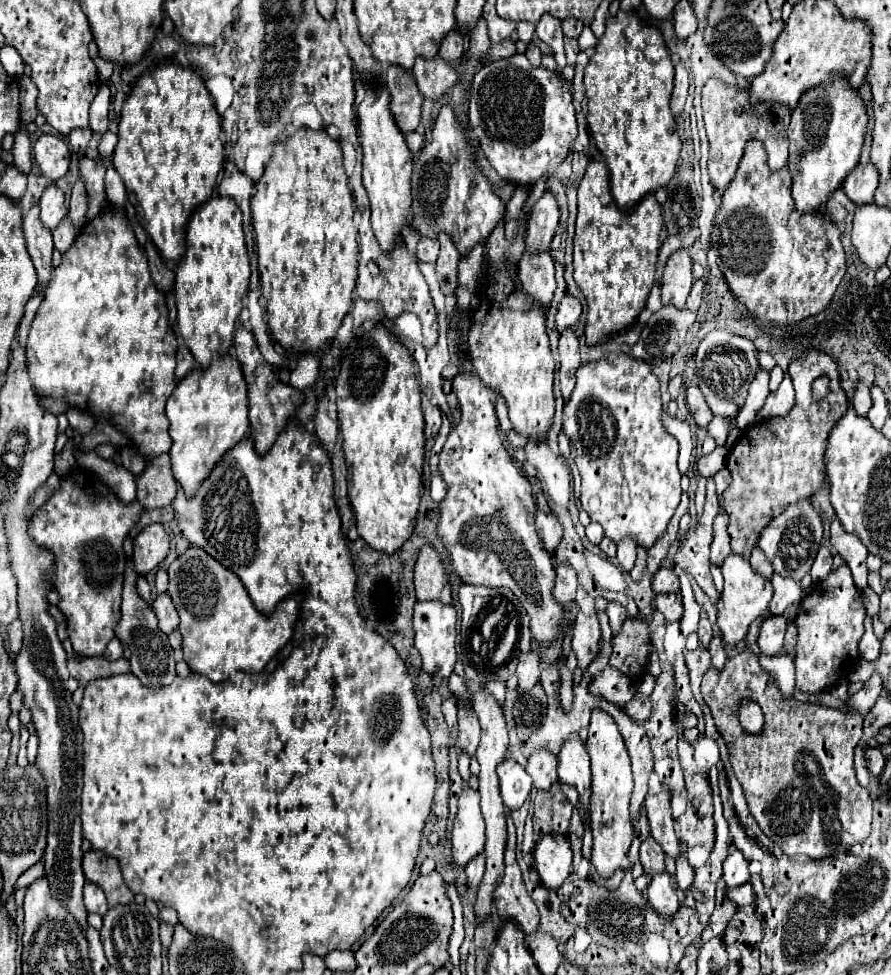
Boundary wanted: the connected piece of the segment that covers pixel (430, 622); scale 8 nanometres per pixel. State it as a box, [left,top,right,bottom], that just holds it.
[413,601,457,679]

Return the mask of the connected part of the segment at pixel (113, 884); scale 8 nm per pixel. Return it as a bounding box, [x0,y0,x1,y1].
[83,851,133,907]

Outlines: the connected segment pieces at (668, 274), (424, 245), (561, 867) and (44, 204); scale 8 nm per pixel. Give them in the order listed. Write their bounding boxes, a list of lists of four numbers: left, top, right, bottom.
[[661,249,693,309],[417,235,439,263],[533,835,571,889],[39,183,67,231]]

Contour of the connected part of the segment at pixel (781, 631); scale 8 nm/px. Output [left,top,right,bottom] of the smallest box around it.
[757,604,799,657]

